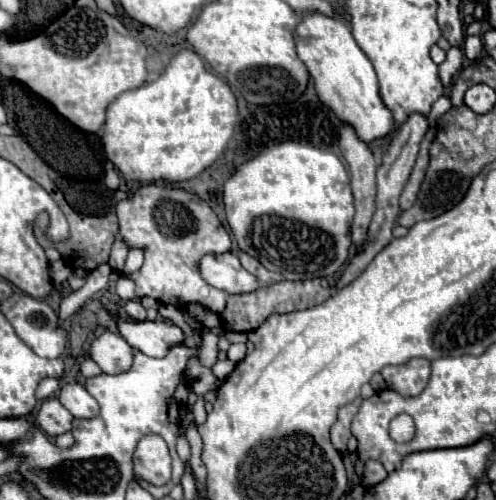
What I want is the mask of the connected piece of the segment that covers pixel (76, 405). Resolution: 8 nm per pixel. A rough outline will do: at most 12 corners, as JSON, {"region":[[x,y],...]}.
{"region":[[79,383],[61,389],[59,401],[75,419],[99,413],[97,401]]}

